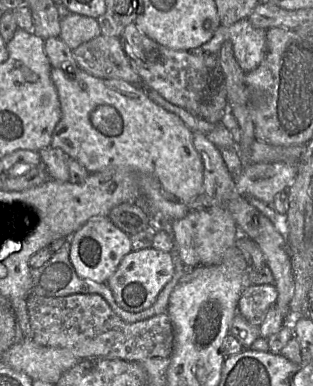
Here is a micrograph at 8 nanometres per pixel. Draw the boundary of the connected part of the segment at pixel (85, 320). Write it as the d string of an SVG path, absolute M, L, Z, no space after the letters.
M71 294L62 297L30 295L27 299L31 336L37 344L65 348L80 359L103 358L140 362L148 358L167 358L174 350L174 330L167 313L135 323L126 323L116 315L106 300L98 294Z

